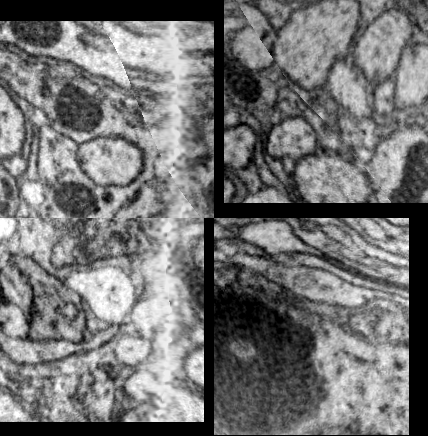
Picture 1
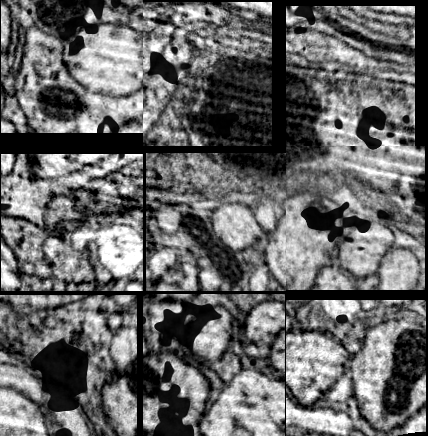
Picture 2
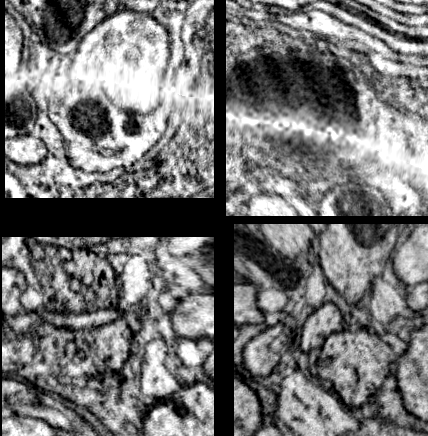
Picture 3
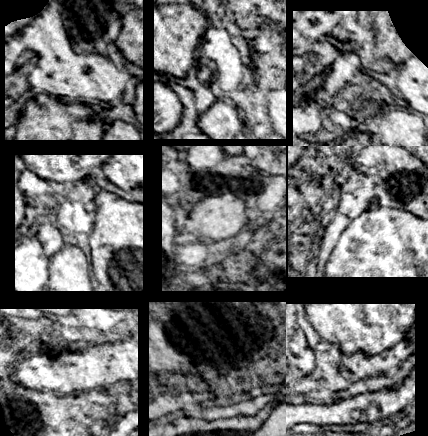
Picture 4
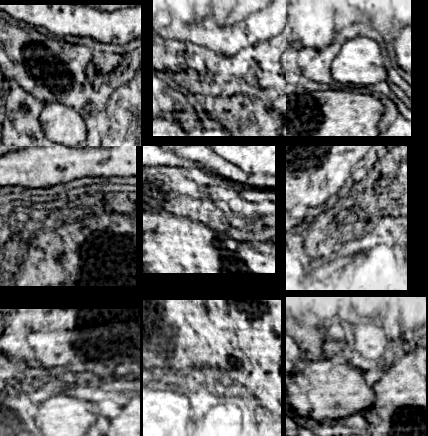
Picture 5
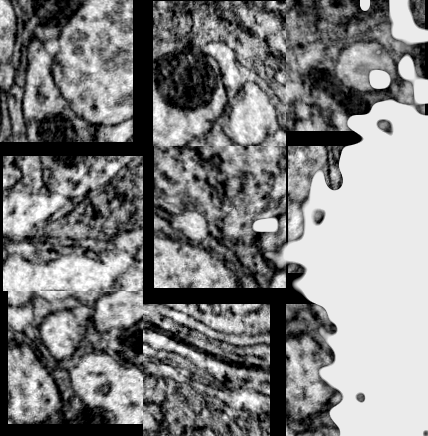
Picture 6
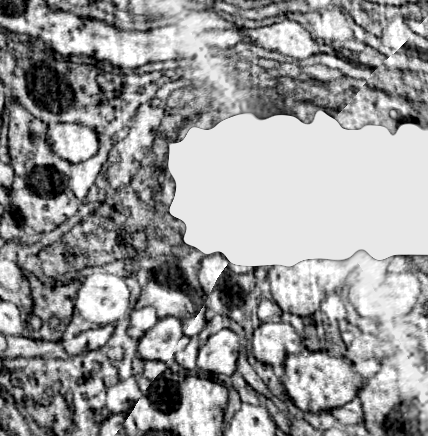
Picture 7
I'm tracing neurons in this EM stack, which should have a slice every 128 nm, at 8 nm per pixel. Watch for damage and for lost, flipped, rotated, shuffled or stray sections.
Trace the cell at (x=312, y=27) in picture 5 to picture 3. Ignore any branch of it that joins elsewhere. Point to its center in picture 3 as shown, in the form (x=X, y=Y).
(x=201, y=318)

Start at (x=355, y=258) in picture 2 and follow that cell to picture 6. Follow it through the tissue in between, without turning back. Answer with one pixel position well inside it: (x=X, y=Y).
(x=254, y=113)

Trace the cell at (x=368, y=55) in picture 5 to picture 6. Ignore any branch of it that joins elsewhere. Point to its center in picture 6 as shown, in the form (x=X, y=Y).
(x=63, y=332)

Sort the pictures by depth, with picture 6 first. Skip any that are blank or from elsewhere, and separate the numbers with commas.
6, 4, 3, 2, 1, 7, 5

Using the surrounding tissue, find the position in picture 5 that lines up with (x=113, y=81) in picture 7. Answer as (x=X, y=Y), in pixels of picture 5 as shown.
(x=103, y=53)

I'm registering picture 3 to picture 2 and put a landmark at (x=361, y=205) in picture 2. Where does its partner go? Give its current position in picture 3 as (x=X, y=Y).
(x=409, y=205)

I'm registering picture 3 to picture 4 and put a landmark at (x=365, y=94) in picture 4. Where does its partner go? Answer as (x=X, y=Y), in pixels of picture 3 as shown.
(x=50, y=261)

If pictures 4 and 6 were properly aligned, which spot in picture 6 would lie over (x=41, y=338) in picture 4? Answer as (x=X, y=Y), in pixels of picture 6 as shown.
(x=283, y=82)

